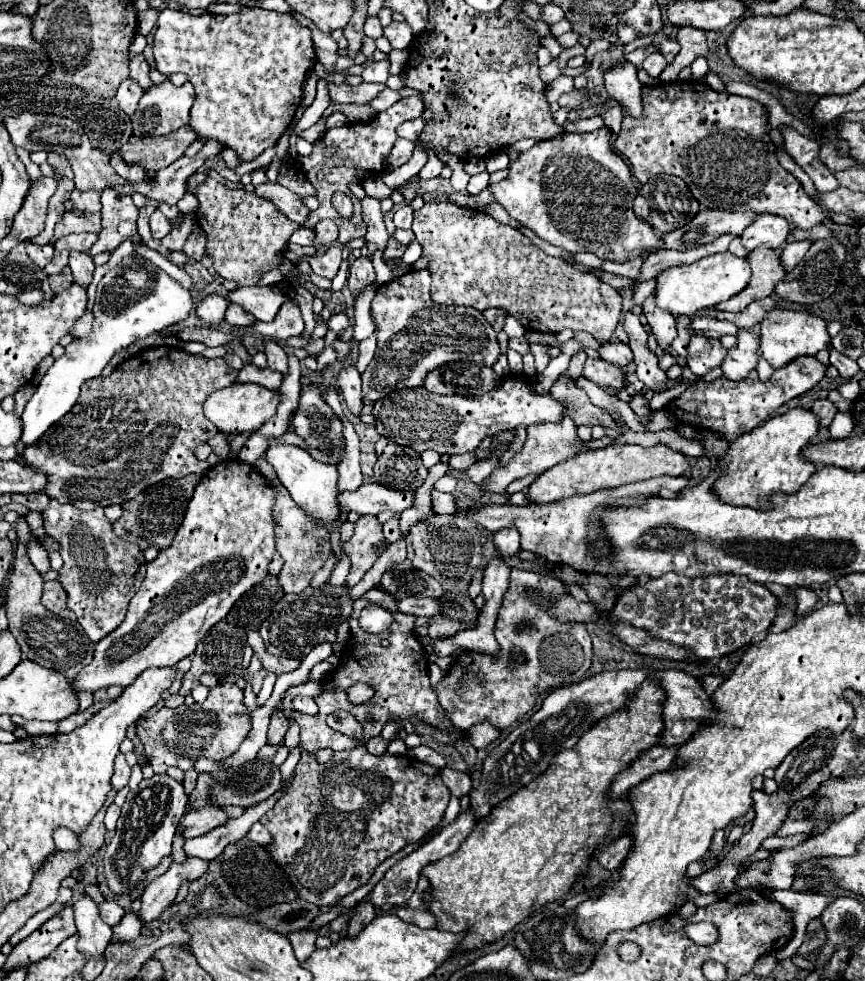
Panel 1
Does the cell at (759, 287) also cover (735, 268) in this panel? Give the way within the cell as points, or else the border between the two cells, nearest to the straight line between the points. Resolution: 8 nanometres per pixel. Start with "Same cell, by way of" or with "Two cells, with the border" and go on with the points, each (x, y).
Two cells, with the border (716, 308), (719, 303), (727, 302), (729, 299), (734, 298), (735, 295), (742, 294), (746, 290), (752, 277), (752, 267), (746, 258)

